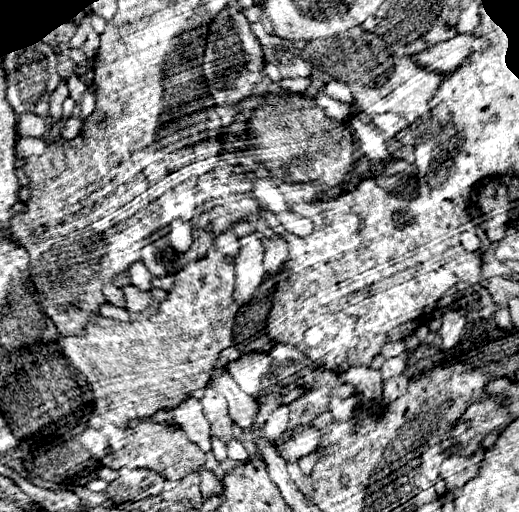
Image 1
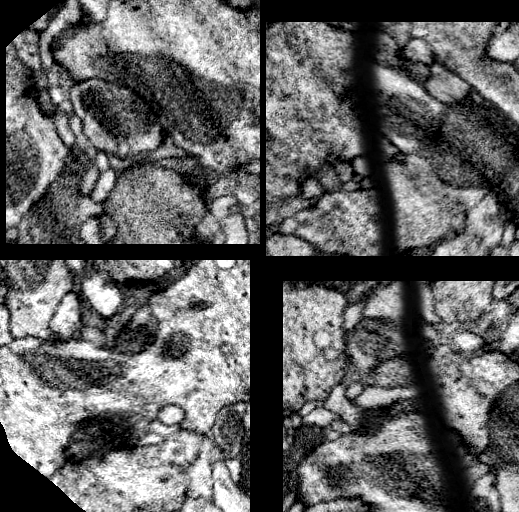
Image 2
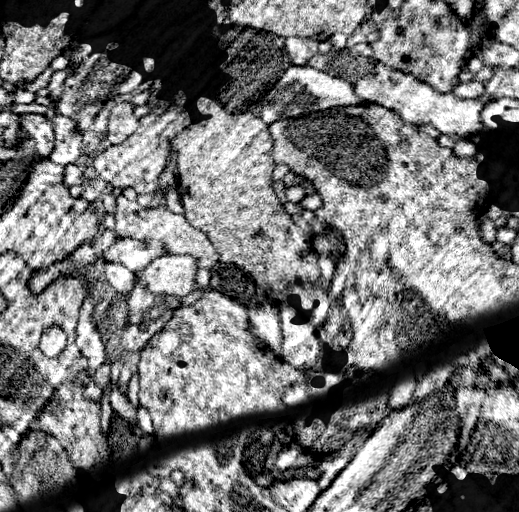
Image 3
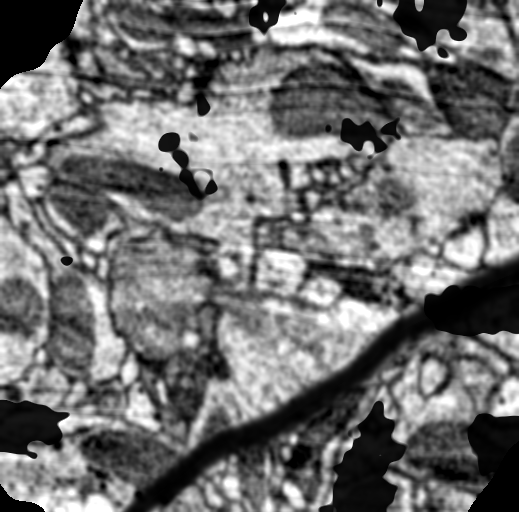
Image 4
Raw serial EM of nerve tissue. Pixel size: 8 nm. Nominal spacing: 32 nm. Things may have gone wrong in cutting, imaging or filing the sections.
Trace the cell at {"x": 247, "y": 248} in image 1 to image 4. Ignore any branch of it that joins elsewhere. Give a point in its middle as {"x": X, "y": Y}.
{"x": 278, "y": 269}

